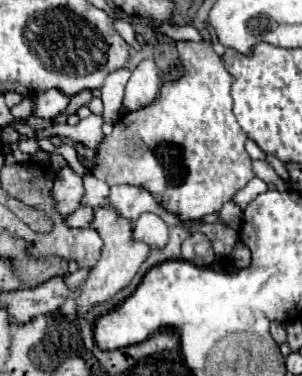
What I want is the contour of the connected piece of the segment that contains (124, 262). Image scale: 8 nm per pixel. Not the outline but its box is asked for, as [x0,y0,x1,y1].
[76,208,150,316]

